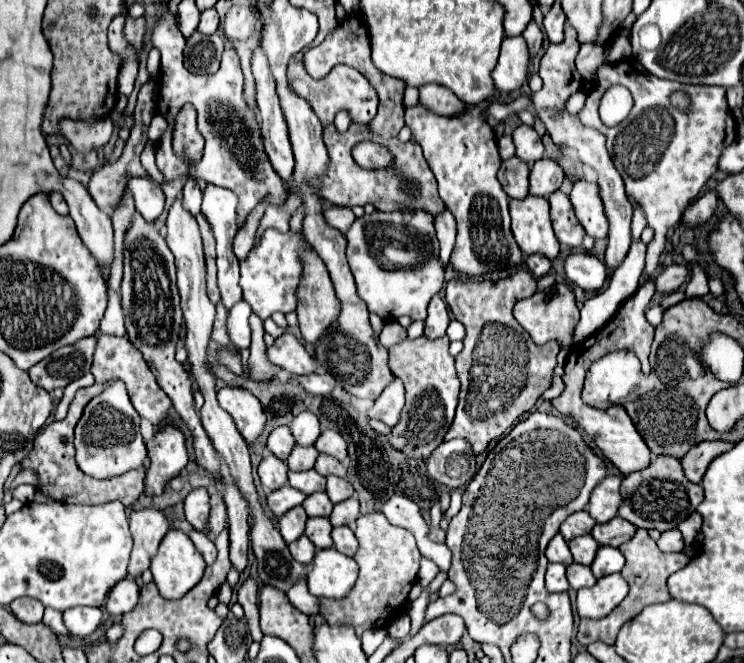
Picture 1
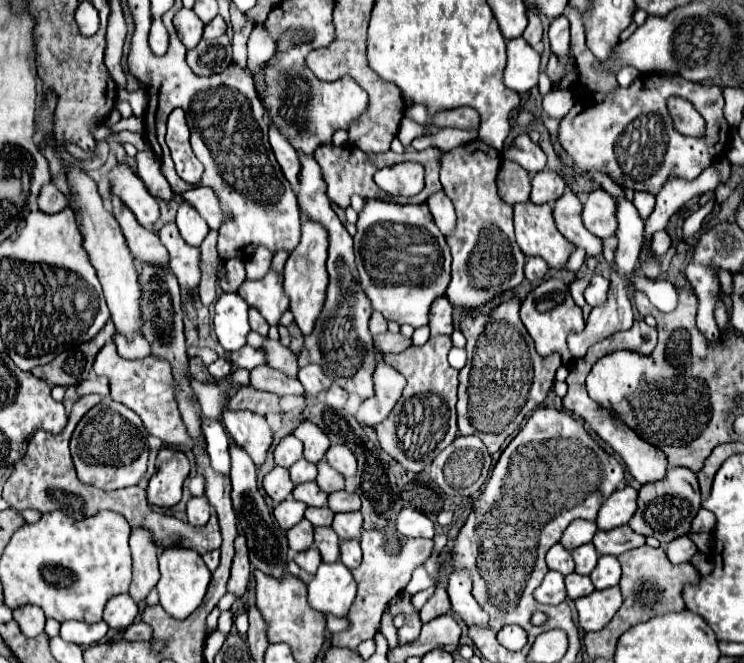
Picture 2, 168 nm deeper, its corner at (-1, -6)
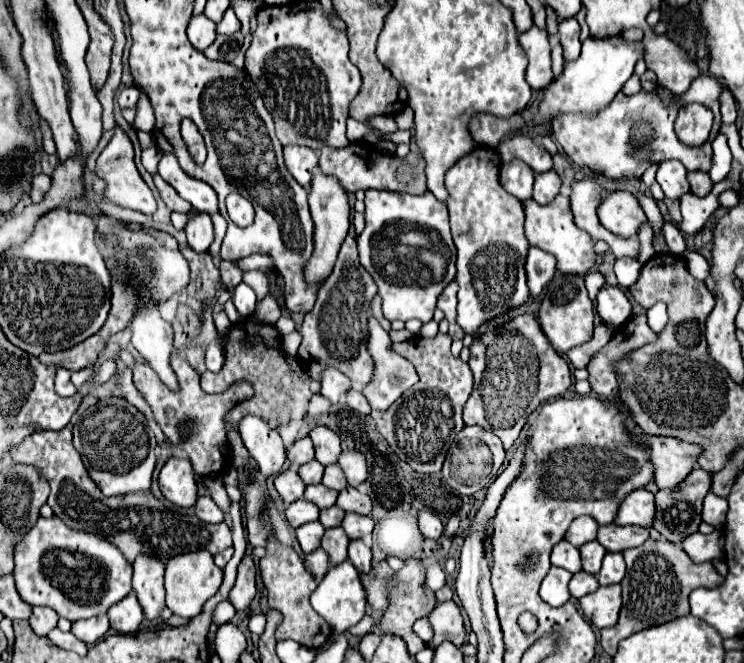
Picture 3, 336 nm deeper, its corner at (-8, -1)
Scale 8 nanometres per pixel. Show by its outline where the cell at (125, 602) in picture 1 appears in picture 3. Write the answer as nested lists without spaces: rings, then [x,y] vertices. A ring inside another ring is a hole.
[[[134,593],[126,595],[124,601],[118,601],[116,605],[112,605],[108,609],[108,619],[110,619],[110,627],[114,631],[118,631],[118,633],[134,633],[138,629],[138,625],[142,623],[142,619],[144,619],[140,603],[134,597]]]

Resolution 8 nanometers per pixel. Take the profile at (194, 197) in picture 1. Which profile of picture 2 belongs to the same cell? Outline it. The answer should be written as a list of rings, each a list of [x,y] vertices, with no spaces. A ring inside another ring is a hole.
[[[183,202],[177,210],[177,226],[181,232],[181,238],[189,244],[189,246],[201,246],[201,242],[205,240],[209,228],[205,224],[205,220],[199,216],[197,210],[193,210],[187,202]]]

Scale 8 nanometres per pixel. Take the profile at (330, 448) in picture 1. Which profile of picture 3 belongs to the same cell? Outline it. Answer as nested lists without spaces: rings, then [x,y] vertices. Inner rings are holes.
[[[342,451],[338,457],[338,465],[342,467],[348,485],[356,487],[358,483],[362,483],[368,475],[368,467],[366,467],[366,457],[358,451]]]

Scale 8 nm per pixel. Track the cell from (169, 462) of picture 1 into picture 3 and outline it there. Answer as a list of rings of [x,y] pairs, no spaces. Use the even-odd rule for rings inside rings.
[[[170,457],[160,471],[158,477],[162,495],[178,505],[178,507],[192,507],[196,503],[196,481],[192,473],[192,463],[188,459]]]

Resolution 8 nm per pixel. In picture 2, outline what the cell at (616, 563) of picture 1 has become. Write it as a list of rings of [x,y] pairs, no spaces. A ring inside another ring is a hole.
[[[599,556],[599,562],[595,570],[591,572],[591,580],[597,590],[605,590],[611,586],[617,586],[621,578],[621,566],[619,560],[613,556]]]

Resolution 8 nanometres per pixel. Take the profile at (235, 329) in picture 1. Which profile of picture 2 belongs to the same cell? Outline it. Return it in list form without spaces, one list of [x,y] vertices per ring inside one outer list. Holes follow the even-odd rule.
[[[223,292],[215,302],[215,334],[225,352],[239,350],[245,346],[249,332],[247,322],[249,304],[239,294]]]

